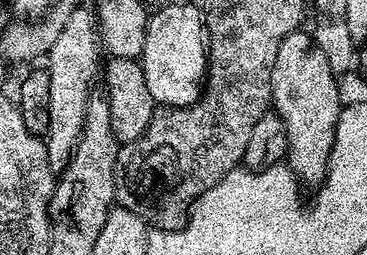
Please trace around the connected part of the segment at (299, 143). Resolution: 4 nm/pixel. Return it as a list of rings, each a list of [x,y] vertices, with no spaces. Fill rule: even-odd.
[[[301,29],[290,33],[278,45],[278,57],[270,73],[272,107],[285,125],[288,142],[286,162],[305,184],[319,184],[328,171],[330,153],[334,145],[336,122],[342,110],[337,87],[338,77],[330,69],[330,63],[315,38]]]

